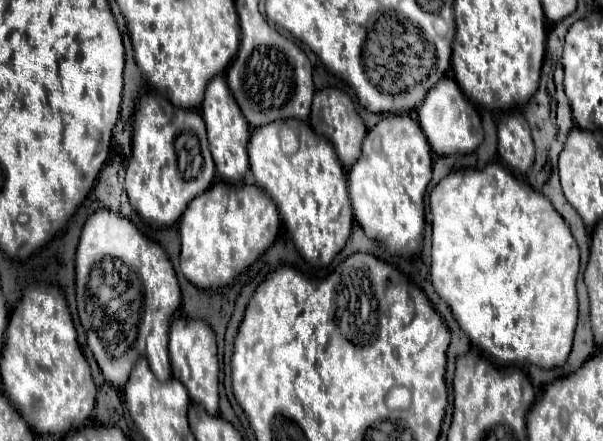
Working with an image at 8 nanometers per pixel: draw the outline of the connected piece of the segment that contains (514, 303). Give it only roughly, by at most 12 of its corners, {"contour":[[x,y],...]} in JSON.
{"contour":[[502,163],[430,193],[432,285],[496,363],[566,363],[580,249]]}

